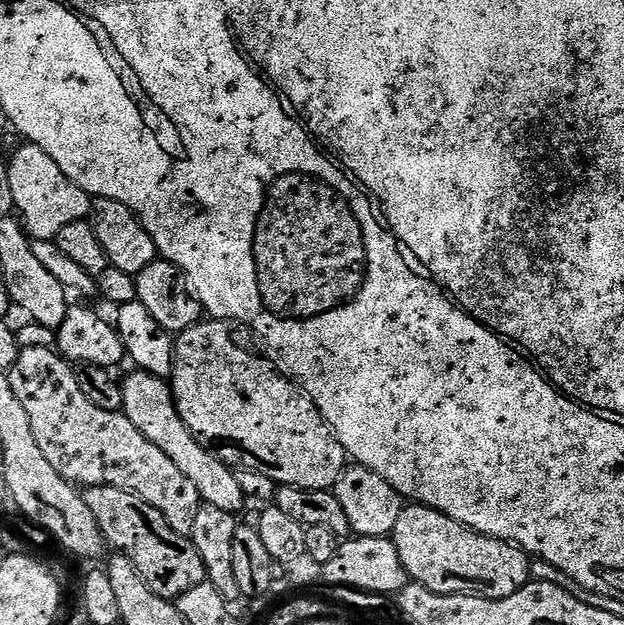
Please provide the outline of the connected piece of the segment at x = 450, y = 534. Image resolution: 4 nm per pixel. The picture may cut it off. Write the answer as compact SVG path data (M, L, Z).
M404 505L401 520L397 520L389 537L401 556L408 579L438 594L504 598L532 581L533 562L526 550L470 530L428 506Z

